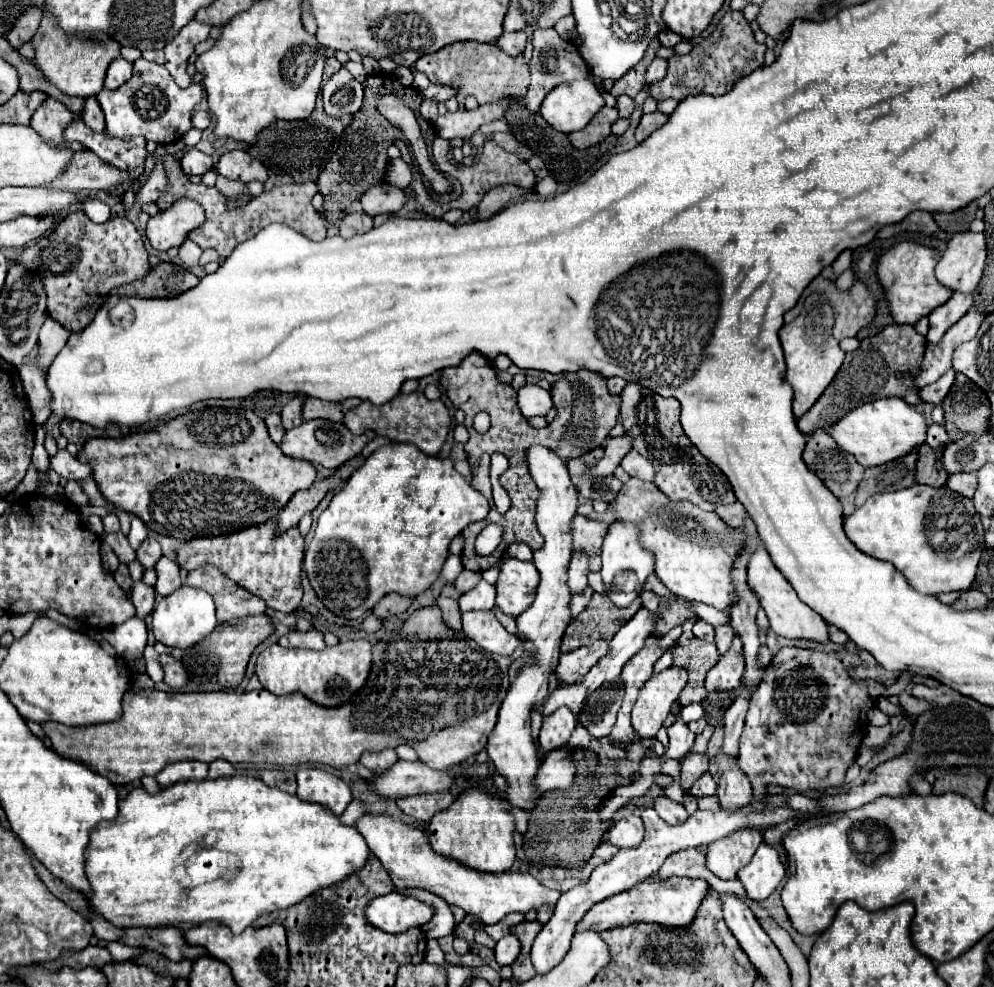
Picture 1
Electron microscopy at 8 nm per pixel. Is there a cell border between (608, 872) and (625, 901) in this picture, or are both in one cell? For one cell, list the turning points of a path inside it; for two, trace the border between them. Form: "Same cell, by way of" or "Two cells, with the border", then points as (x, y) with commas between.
Two cells, with the border (576, 932), (577, 925), (594, 904), (611, 898), (624, 890), (628, 890), (628, 888), (632, 888), (638, 882), (643, 882), (649, 877), (656, 877)

